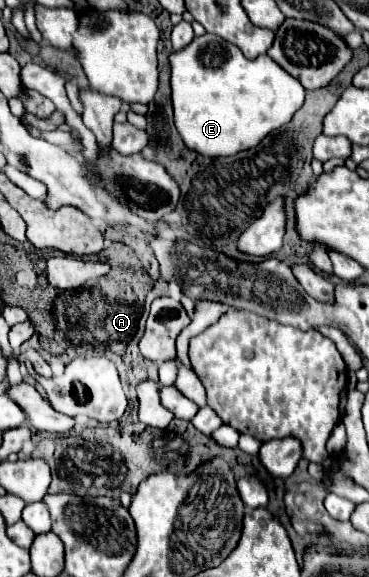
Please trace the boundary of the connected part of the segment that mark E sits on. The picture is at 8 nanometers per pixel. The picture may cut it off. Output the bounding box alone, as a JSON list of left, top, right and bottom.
[169,33,305,159]

